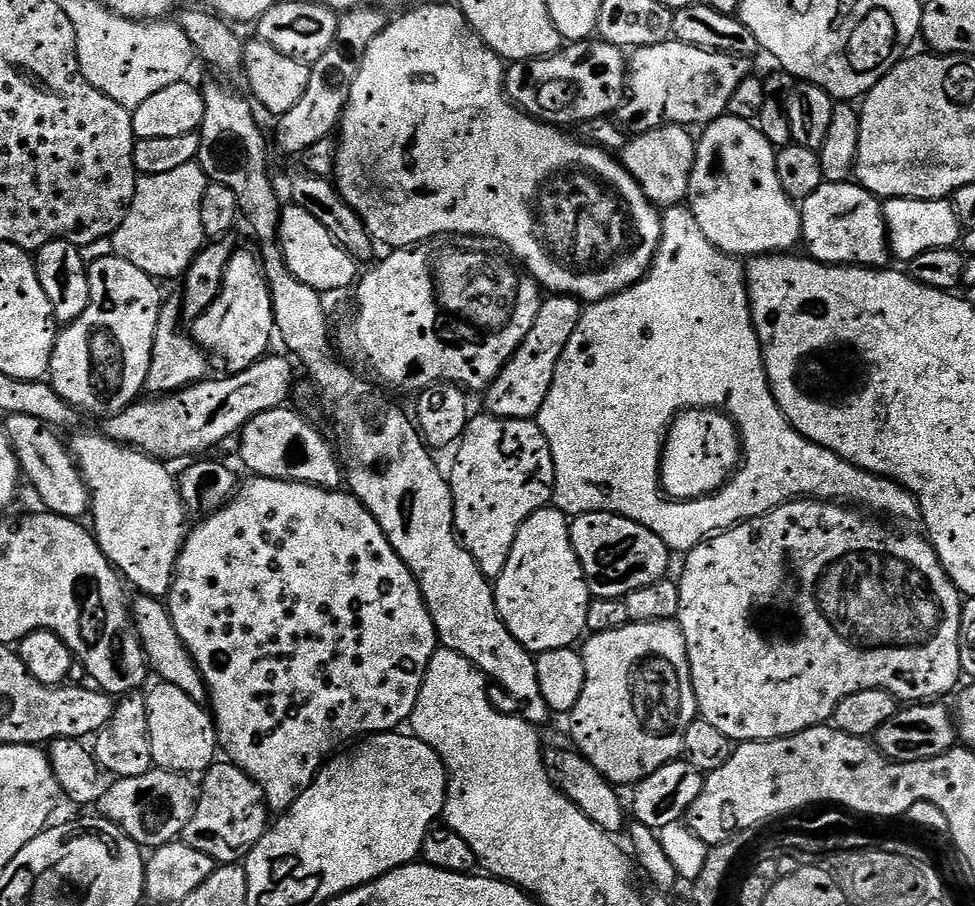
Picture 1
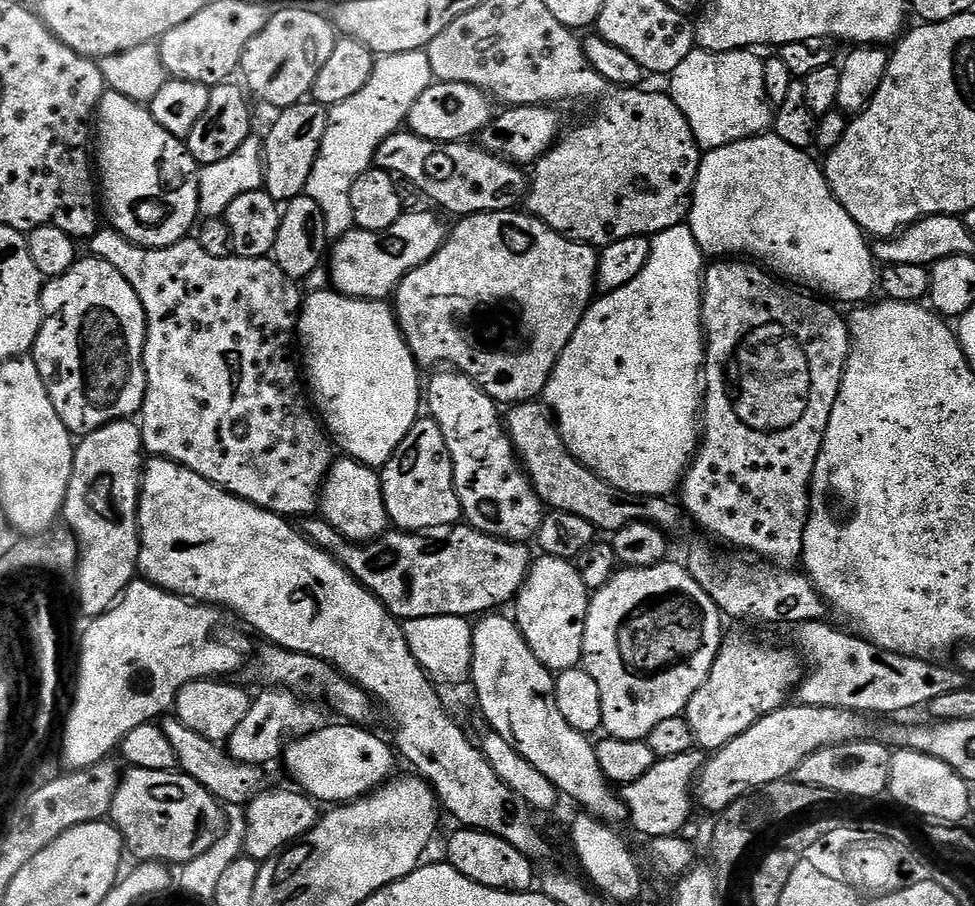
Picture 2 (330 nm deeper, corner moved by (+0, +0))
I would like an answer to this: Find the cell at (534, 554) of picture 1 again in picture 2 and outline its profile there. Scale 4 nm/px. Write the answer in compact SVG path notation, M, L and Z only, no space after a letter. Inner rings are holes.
M546 555L533 559L528 577L514 601L514 619L534 658L546 665L549 672L559 674L581 663L589 599L590 589L582 582L573 561Z

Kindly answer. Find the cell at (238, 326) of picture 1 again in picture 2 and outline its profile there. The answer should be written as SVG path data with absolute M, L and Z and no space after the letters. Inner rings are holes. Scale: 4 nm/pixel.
M305 98L298 104L292 104L279 113L280 116L272 124L268 137L263 137L264 154L264 186L263 191L270 194L277 202L287 202L295 196L305 195L310 170L314 170L314 162L318 158L318 150L322 144L322 134L328 125L328 108Z

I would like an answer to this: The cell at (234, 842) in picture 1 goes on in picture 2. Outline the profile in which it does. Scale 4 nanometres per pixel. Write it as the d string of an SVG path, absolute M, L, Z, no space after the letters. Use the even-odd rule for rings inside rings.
M291 787L270 788L257 792L248 801L244 813L246 822L244 852L257 862L269 860L272 856L283 852L288 845L295 844L316 825L318 819L317 805L312 797L305 796L303 792L293 790Z

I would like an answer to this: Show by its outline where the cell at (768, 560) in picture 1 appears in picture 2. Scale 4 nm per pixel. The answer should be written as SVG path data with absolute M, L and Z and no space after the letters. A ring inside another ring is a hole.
M736 636L733 640L725 639L716 655L710 674L696 693L690 698L686 709L686 719L692 731L692 738L697 749L715 750L726 746L738 734L750 730L754 722L758 722L775 708L785 707L789 699L788 691L795 689L800 680L800 667L797 655L784 648L775 648L772 644L759 644L756 640L747 640L744 636Z

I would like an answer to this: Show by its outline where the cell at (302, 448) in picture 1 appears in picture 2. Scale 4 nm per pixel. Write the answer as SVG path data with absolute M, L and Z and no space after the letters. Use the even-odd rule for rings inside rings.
M340 458L324 476L324 483L320 490L318 512L328 521L338 534L357 544L366 544L369 540L376 540L389 531L390 521L386 502L382 498L382 482L377 469L367 468L351 458Z

